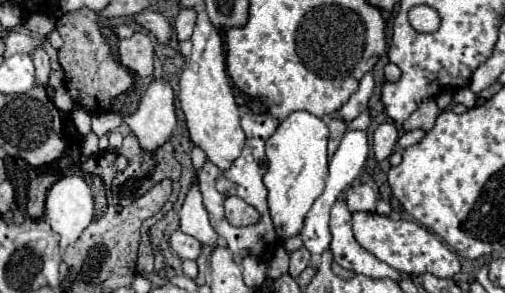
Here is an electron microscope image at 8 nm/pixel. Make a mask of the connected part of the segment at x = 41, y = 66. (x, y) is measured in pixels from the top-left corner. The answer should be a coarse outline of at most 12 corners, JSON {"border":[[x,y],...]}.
{"border":[[37,49],[35,63],[35,81],[45,87],[49,79],[49,55]]}

